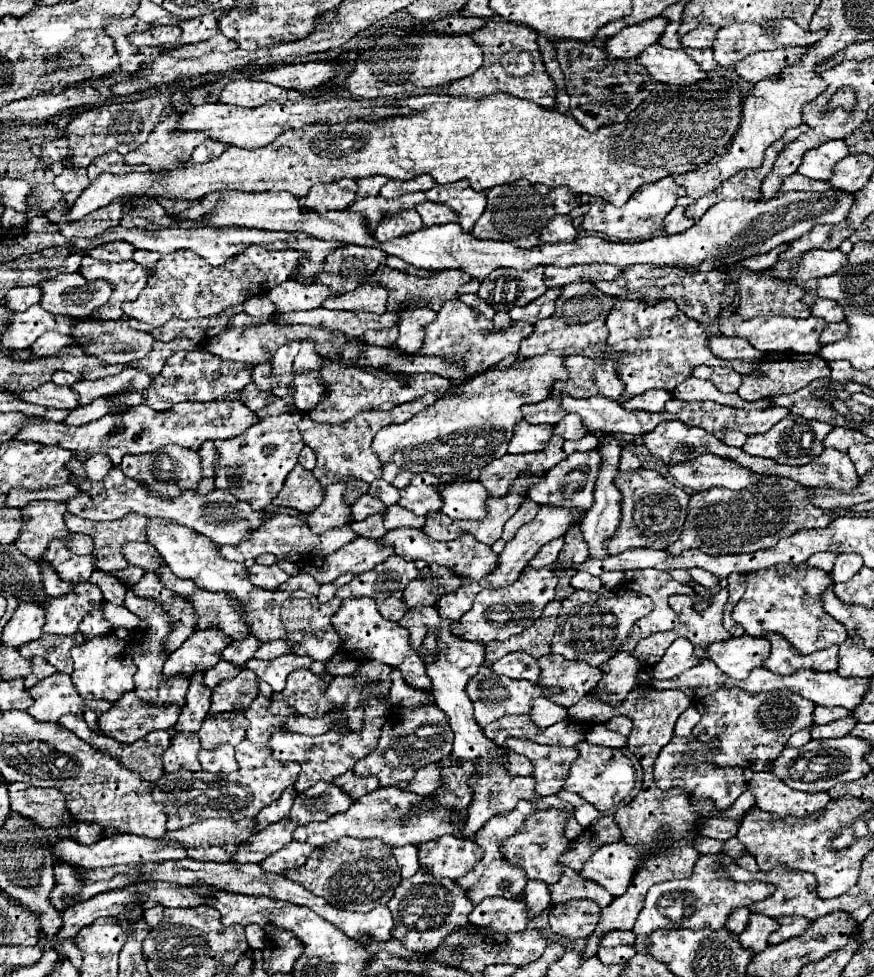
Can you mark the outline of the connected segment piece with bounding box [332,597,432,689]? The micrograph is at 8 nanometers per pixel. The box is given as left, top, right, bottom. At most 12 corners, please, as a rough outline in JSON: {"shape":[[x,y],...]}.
{"shape":[[372,599],[342,601],[332,617],[346,653],[400,669],[430,689],[408,631]]}

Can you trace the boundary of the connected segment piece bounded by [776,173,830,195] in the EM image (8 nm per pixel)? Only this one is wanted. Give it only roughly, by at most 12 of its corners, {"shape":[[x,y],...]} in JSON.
{"shape":[[794,173],[776,195],[790,191],[828,191],[828,181],[812,181]]}

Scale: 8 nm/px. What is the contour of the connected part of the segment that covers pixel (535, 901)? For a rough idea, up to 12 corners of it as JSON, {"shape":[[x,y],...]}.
{"shape":[[528,881],[524,903],[532,919],[550,905],[548,885]]}

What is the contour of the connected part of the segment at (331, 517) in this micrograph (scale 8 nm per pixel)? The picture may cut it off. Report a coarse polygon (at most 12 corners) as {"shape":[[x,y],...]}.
{"shape":[[348,481],[326,487],[324,503],[306,515],[312,533],[348,525],[344,489]]}

